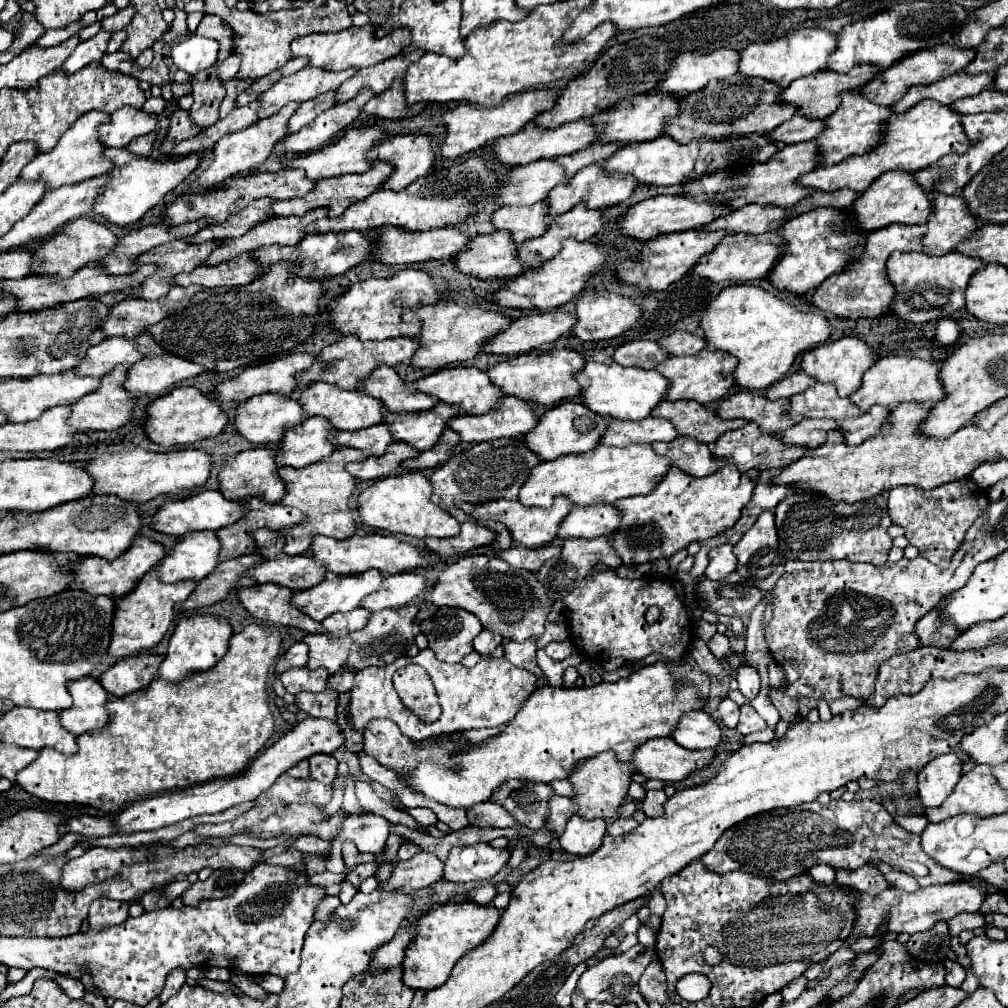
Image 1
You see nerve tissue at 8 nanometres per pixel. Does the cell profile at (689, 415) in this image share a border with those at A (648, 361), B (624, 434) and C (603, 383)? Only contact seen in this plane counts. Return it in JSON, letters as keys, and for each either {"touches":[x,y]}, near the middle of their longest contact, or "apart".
{"A":"apart","B":{"touches":[667,419]},"C":{"touches":[655,407]}}

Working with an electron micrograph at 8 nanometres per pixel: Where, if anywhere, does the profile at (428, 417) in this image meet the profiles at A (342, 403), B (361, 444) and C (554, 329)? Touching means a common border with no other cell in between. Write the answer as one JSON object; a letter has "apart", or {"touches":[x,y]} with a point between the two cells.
{"A":{"touches":[382,413]},"B":{"touches":[389,430]},"C":"apart"}

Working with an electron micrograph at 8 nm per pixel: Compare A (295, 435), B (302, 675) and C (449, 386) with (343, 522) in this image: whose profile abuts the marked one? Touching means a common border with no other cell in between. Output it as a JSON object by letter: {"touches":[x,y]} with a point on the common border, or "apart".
{"A":{"touches":[310,464]},"B":"apart","C":"apart"}

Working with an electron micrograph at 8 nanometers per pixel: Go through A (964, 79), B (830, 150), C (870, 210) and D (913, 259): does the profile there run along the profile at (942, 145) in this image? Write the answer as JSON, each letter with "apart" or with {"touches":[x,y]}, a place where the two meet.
{"A":{"touches":[920,101]},"B":{"touches":[865,151]},"C":{"touches":[883,173]},"D":"apart"}

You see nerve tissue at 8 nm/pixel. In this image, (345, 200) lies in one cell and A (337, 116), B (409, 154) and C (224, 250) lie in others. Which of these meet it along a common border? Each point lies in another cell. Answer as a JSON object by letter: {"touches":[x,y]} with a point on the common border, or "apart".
{"A":"apart","B":{"touches":[390,172]},"C":{"touches":[302,214]}}

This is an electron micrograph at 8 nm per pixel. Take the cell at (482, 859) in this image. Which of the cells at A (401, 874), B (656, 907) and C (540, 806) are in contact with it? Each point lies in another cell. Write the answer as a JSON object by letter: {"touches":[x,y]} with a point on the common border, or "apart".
{"A":{"touches":[443,870]},"B":"apart","C":"apart"}

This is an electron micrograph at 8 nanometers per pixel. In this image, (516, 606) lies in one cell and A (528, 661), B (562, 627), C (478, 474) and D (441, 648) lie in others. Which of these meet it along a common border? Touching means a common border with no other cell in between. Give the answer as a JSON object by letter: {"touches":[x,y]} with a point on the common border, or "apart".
{"A":{"touches":[519,641]},"B":{"touches":[543,630]},"C":"apart","D":{"touches":[466,611]}}

